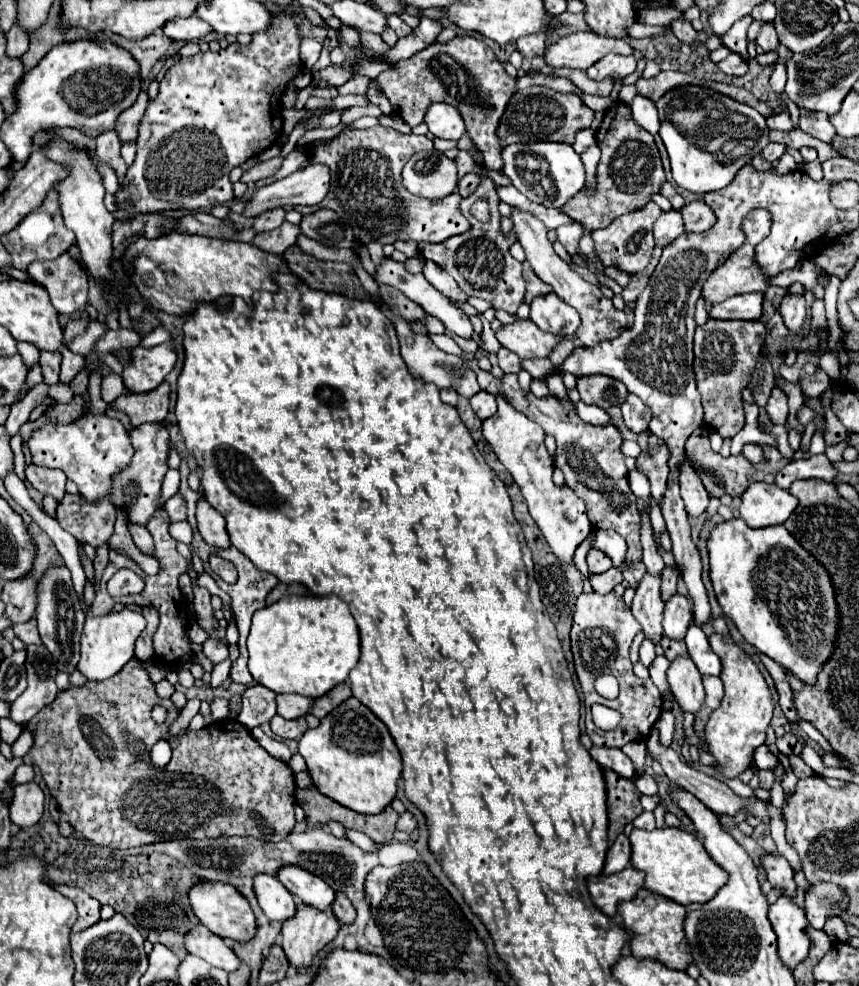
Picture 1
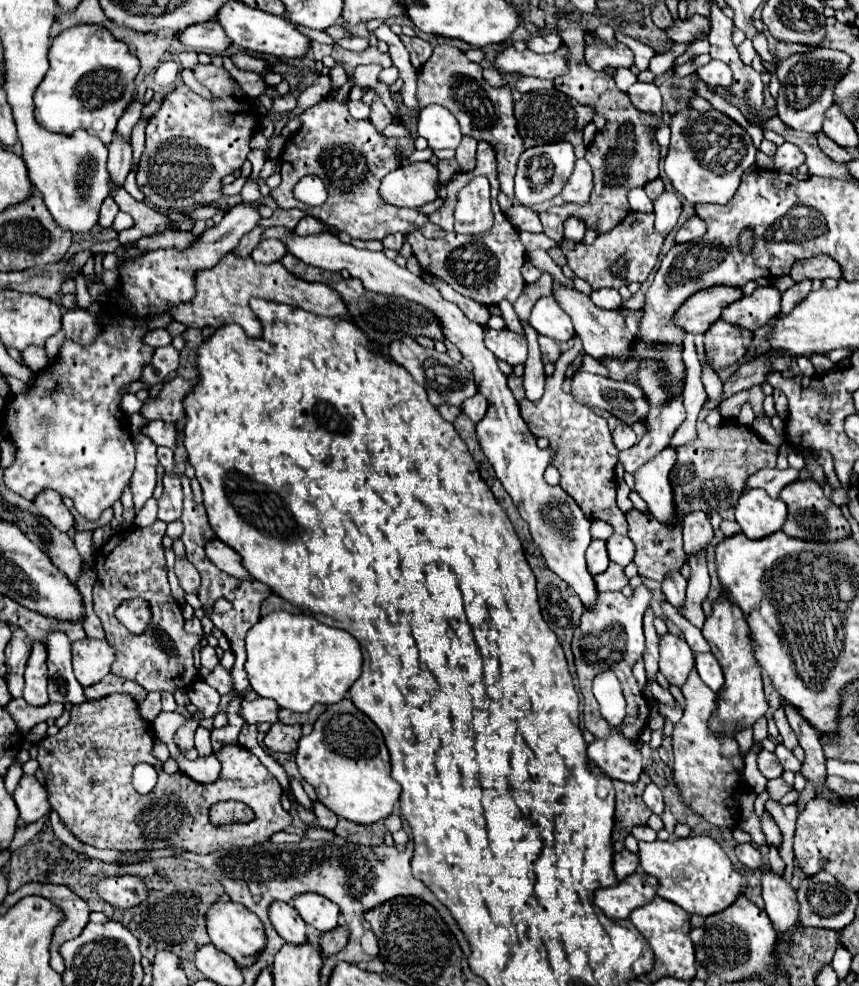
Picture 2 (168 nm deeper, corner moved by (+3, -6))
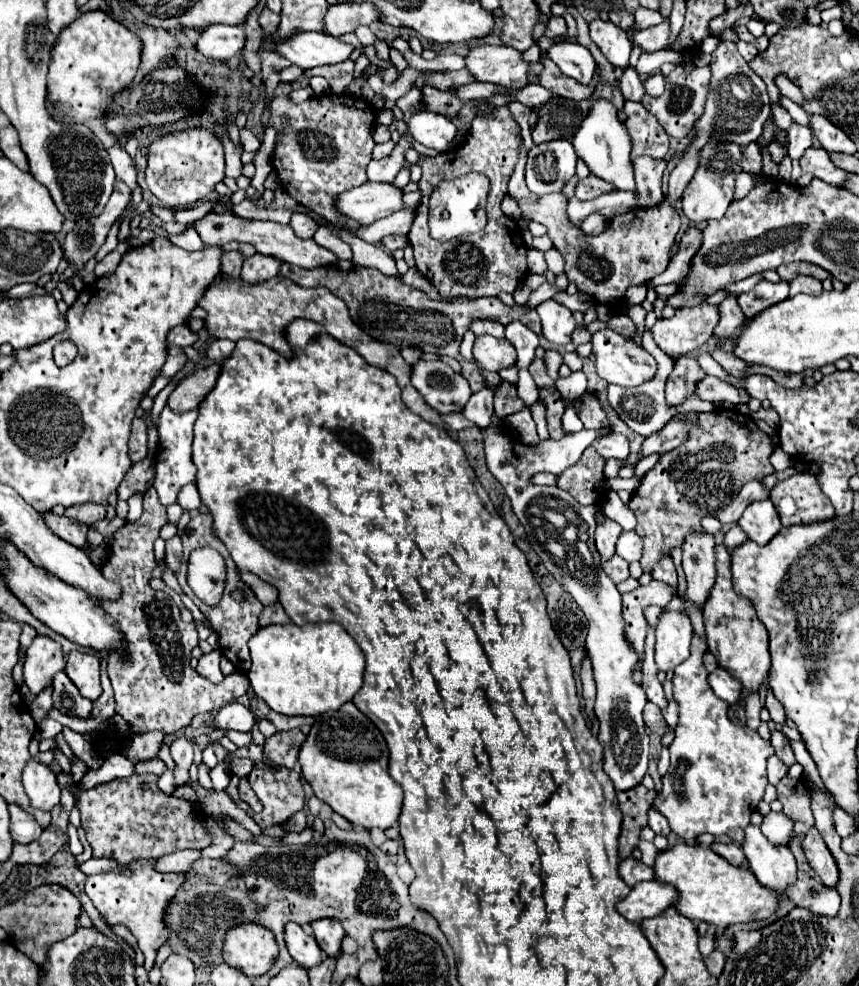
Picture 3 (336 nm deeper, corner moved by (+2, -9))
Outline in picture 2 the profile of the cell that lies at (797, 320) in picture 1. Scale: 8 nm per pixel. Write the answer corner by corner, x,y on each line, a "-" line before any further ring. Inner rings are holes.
804,280
804,282
798,282
798,284
794,284
792,288
788,288
784,294
782,294
782,308
780,308
780,312
784,312
784,314
788,314
790,310
794,310
806,296
808,296
808,292
810,292
810,280

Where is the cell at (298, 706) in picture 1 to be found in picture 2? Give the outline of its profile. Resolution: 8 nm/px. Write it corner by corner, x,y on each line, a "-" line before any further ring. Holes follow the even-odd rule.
258,698
254,702
242,700
242,716
248,724
258,724
258,722
278,722
278,712
280,706
272,698

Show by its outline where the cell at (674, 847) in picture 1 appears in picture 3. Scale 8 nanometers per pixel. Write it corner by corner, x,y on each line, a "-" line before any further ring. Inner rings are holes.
677,843
673,849
659,853
655,859
655,875
659,881
671,883
679,891
679,901
675,905
679,913
691,921
713,923
719,931
769,919
779,909
779,895
757,883
757,877
753,877
749,869
735,867
711,849
699,845

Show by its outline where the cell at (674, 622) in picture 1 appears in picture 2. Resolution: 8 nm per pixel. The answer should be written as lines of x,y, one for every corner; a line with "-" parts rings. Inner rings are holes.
680,572
668,574
668,578
662,582
662,592
674,608
678,608
678,610
684,608
684,604
686,604
686,580

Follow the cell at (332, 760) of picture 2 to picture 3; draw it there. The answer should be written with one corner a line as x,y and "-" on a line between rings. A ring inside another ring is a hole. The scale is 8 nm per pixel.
353,703
315,717
315,723
299,751
301,773
317,799
327,803
357,827
389,829
401,813
403,793
387,771
389,749
381,731

